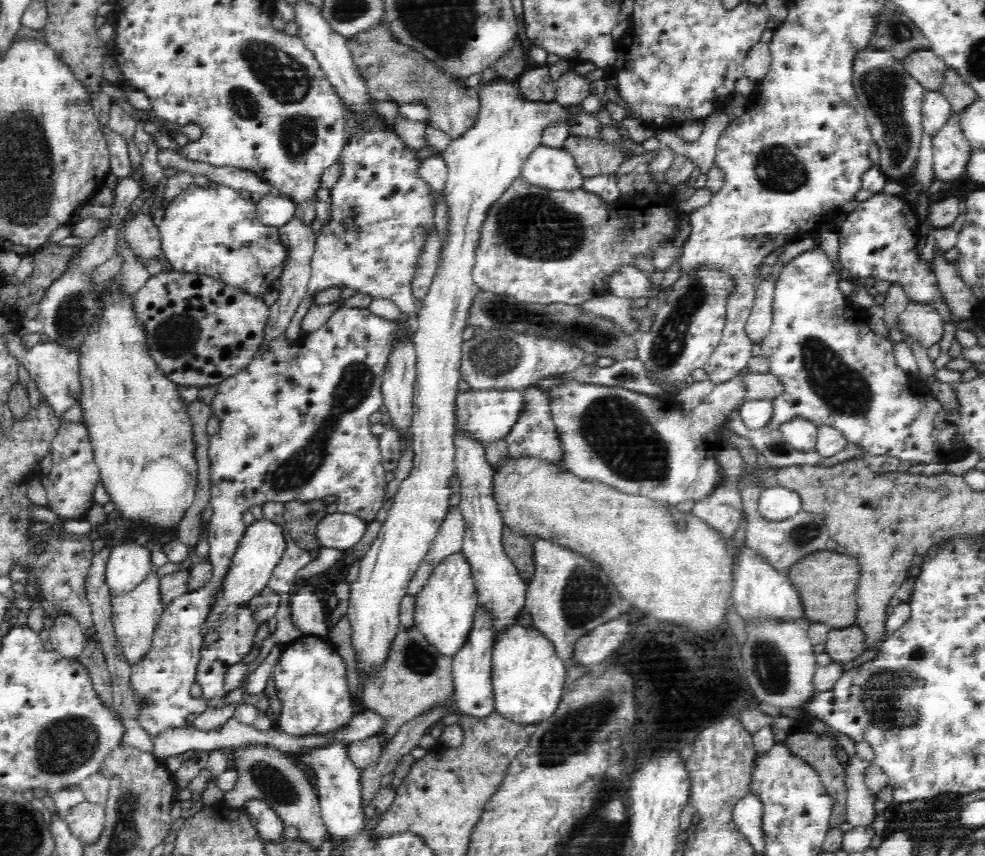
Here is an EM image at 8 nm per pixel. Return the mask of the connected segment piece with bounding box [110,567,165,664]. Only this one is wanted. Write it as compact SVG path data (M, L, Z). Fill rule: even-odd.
M155 567L155 570L148 571L148 574L132 590L110 593L113 627L122 647L122 653L130 664L141 659L141 656L149 649L157 622L160 620L159 616L165 609L162 595L160 595L160 578Z

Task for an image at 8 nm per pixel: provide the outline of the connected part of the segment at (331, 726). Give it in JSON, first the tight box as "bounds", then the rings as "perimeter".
{"bounds":[273,634,355,735],"perimeter":[[[302,634],[286,643],[273,675],[276,694],[281,702],[276,724],[290,735],[326,734],[343,727],[355,714],[346,684],[346,662],[328,636]]]}

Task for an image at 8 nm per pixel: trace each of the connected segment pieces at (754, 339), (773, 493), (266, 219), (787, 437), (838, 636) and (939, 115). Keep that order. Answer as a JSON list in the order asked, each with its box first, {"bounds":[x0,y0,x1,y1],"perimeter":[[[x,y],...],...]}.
[{"bounds":[745,278,774,345],"perimeter":[[[766,278],[758,284],[752,312],[745,322],[745,332],[752,345],[762,345],[773,323],[774,280]]]},{"bounds":[758,484,802,522],"perimeter":[[[776,484],[763,489],[758,500],[758,511],[764,519],[780,522],[792,518],[801,511],[802,499],[795,490]]]},{"bounds":[256,189,296,229],"perimeter":[[[272,189],[256,203],[257,220],[264,226],[280,229],[295,218],[296,206],[290,198]]]},{"bounds":[777,417,818,452],"perimeter":[[[792,417],[777,426],[788,447],[802,452],[812,451],[817,441],[818,427],[808,419]]]},{"bounds":[825,625,864,664],"perimeter":[[[858,625],[844,628],[844,630],[832,629],[828,633],[825,652],[831,662],[837,662],[838,664],[852,662],[864,650],[864,633]]]},{"bounds":[921,89,952,135],"perimeter":[[[924,89],[921,102],[921,125],[927,135],[934,134],[952,112],[951,104],[941,91]]]}]

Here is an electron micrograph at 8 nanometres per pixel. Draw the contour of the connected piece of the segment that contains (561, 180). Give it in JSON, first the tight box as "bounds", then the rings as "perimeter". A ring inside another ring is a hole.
{"bounds":[521,146,583,190],"perimeter":[[[537,146],[525,159],[521,176],[530,184],[548,190],[576,190],[581,188],[583,176],[578,172],[574,157],[566,150],[556,147]]]}

